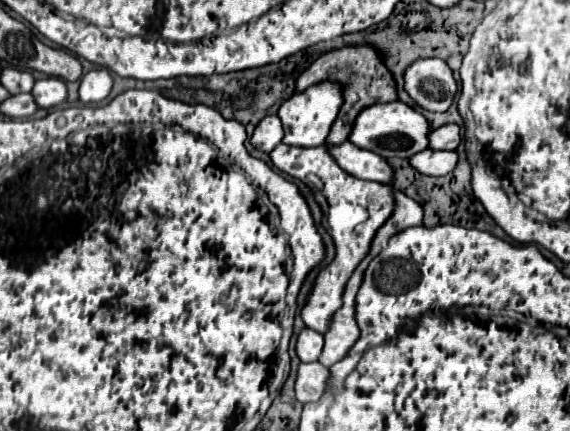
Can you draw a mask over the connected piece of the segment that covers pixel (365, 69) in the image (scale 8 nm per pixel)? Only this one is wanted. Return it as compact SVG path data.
M348 46L342 50L332 50L324 56L320 56L318 60L314 60L300 76L298 76L298 86L296 92L304 92L308 86L312 84L320 84L324 80L336 82L342 86L342 98L344 104L340 106L338 118L332 124L332 130L328 134L328 142L330 144L342 144L348 140L348 134L352 130L354 118L358 116L360 110L364 110L366 106L378 104L378 102L390 102L396 100L396 88L394 88L394 80L390 78L386 66L382 66L382 62L378 62L378 54L374 54L374 50L370 50L370 46Z

